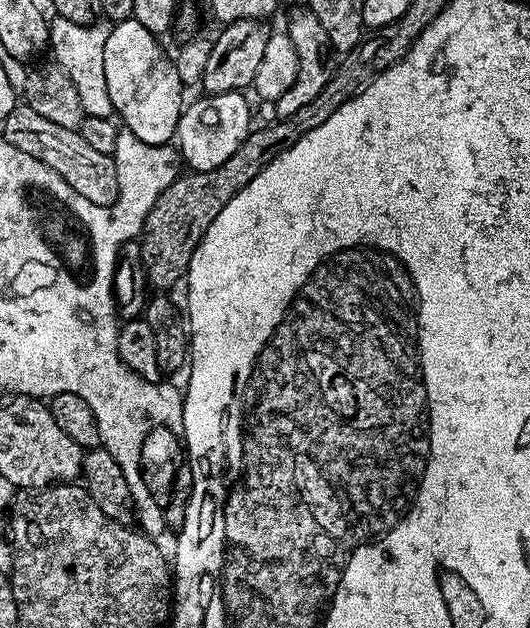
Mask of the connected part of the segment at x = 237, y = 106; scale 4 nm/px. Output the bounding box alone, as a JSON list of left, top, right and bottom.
[177,92,253,171]

